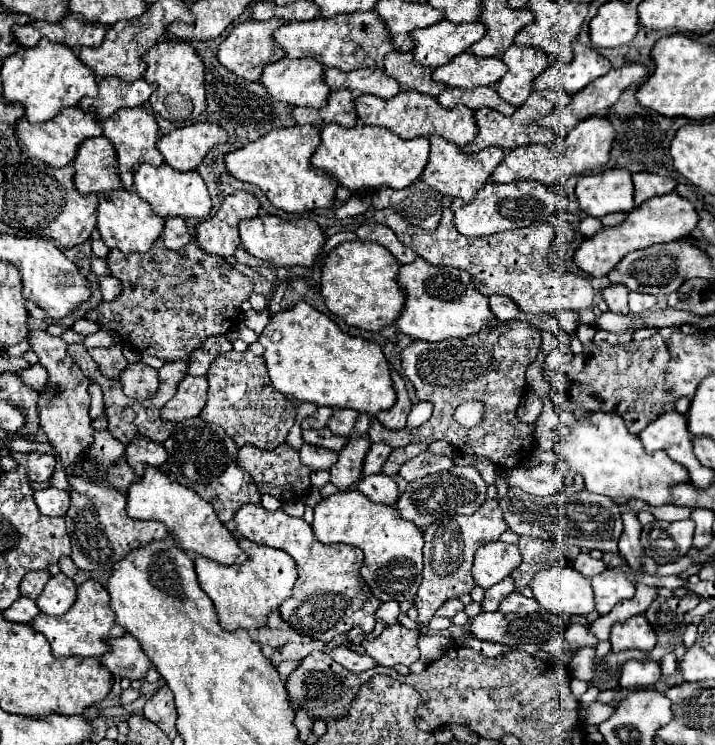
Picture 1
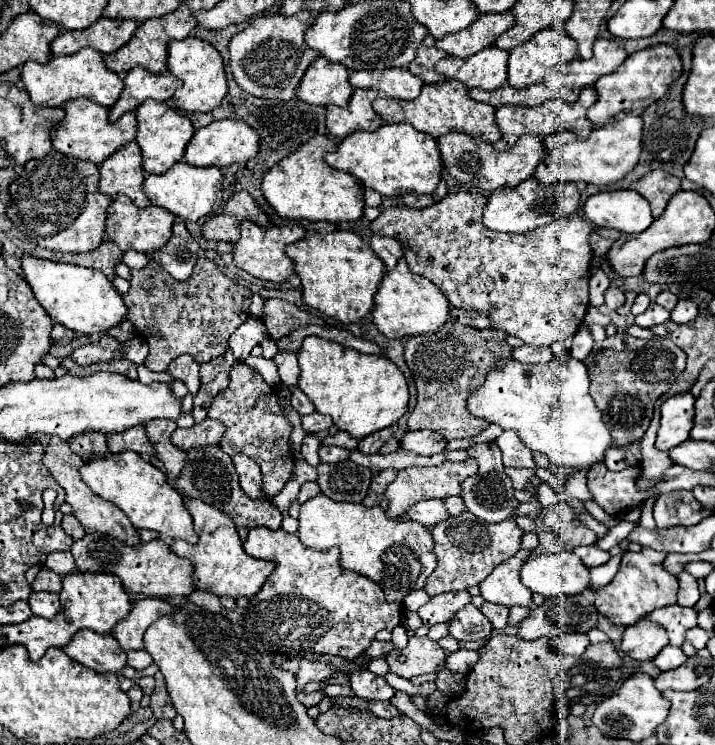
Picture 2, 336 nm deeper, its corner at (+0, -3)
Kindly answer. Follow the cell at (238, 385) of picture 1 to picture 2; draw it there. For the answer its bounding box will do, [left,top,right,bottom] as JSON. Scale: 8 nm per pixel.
[209,364,293,498]

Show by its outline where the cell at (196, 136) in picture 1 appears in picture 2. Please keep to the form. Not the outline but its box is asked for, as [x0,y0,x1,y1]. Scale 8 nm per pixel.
[185,120,259,166]

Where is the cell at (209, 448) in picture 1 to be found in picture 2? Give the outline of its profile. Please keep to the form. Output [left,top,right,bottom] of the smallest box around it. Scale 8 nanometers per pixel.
[177,448,283,540]

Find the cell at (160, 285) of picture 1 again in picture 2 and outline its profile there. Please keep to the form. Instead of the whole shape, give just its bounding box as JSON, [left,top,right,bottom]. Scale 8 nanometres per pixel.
[123,258,251,372]

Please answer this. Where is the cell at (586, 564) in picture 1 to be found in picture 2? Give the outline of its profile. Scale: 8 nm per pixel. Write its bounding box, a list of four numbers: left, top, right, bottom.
[573,544,609,568]

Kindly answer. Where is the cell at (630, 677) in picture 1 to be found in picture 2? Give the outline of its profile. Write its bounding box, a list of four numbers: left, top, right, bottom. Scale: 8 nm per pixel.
[653,646,687,670]

